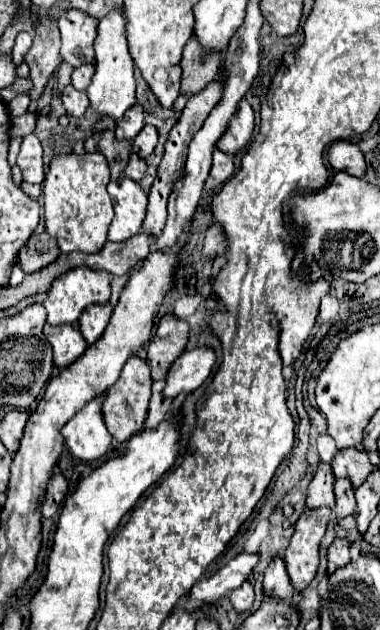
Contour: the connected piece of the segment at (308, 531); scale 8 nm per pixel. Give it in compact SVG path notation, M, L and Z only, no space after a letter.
M306 509L296 523L296 533L284 553L290 583L296 591L304 591L318 571L320 539L326 533L330 509Z

